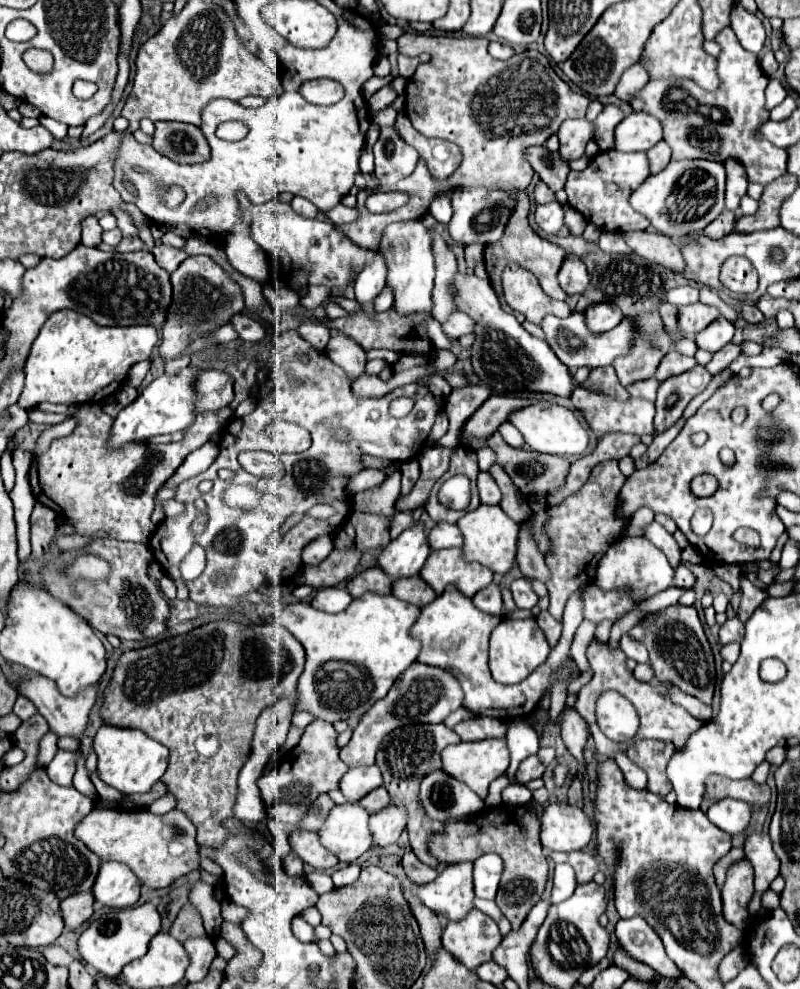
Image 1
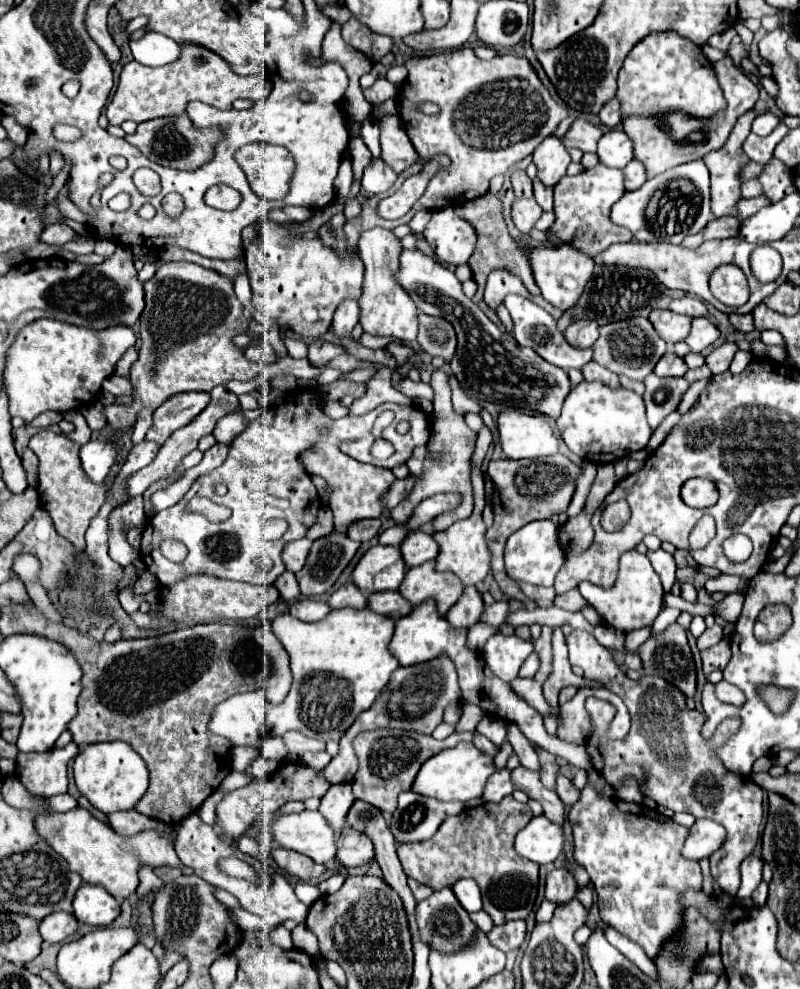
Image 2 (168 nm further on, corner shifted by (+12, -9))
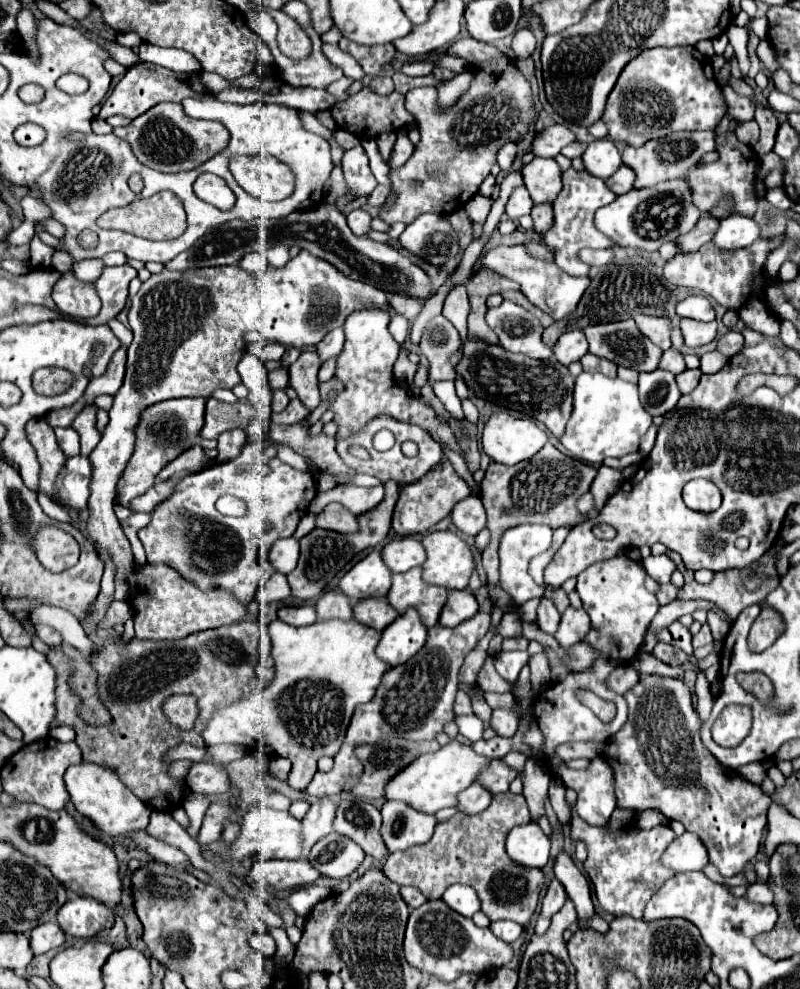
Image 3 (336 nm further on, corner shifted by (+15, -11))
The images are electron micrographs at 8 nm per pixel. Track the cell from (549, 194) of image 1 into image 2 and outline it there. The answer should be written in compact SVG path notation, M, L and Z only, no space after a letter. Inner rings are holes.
M513 169L511 171L511 183L513 183L515 197L531 197L533 195L533 185L531 185L531 179L525 175L525 171Z

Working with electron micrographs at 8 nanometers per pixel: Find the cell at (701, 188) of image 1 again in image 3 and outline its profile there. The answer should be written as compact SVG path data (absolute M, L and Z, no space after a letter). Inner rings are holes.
M690 171L676 181L664 181L654 187L632 189L616 197L616 201L596 211L596 227L608 237L612 237L620 247L638 247L648 251L656 251L666 241L674 241L686 235L702 215L698 207L692 203L688 175Z

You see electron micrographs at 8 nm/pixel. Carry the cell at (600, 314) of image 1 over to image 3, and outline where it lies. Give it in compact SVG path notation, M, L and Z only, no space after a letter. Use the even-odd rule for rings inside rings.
M570 329L570 331L562 333L554 345L554 355L562 365L580 361L586 353L588 353L588 341L586 341L582 329Z

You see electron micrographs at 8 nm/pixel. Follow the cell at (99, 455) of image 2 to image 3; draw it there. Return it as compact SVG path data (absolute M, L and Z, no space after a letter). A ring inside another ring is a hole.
M86 455L70 457L60 473L60 479L56 481L58 503L82 511L90 497L90 477L92 477L90 459Z

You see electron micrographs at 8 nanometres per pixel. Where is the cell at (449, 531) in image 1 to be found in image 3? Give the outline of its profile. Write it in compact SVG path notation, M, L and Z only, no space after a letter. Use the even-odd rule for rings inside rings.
M398 537L382 549L382 557L392 573L404 573L422 565L426 561L426 551L418 537Z

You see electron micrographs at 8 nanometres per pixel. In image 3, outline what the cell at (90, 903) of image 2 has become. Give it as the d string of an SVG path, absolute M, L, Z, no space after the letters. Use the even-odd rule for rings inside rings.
M86 895L68 899L58 913L58 925L72 937L94 937L104 929L112 929L114 913L102 901Z

